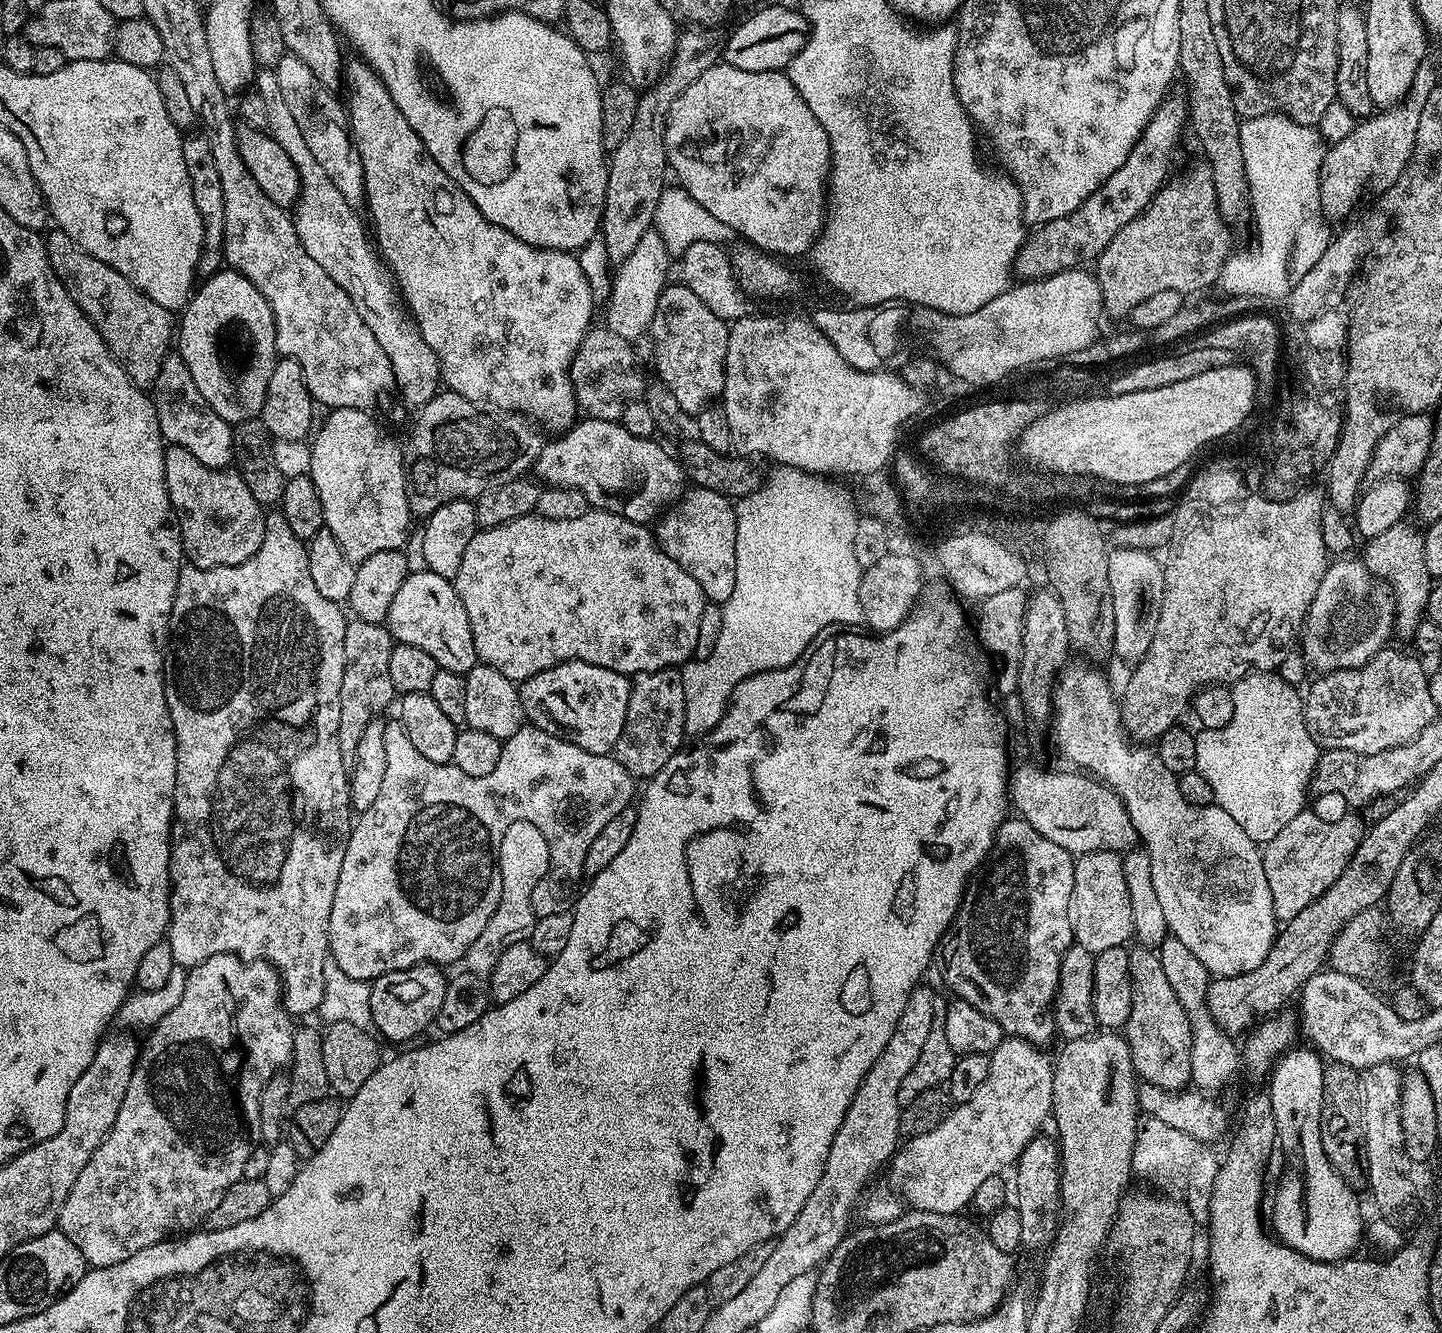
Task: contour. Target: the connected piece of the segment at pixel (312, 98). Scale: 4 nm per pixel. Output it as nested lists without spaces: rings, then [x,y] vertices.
[[[286,54],[274,71],[278,86],[282,86],[286,106],[293,112],[298,127],[302,129],[302,139],[310,149],[310,154],[314,154],[318,166],[326,170],[326,178],[330,178],[330,182],[338,186],[338,191],[342,193],[342,198],[346,198],[348,205],[357,210],[363,209],[366,201],[362,158],[358,158],[358,150],[352,143],[345,105],[336,101],[337,93],[333,89],[322,86],[322,82],[314,78],[310,66],[306,66],[302,58]]]

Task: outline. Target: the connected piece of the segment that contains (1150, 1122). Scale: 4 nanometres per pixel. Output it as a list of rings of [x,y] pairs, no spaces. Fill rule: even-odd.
[[[1144,1116],[1136,1126],[1136,1154],[1134,1168],[1144,1176],[1154,1176],[1165,1184],[1169,1193],[1178,1193],[1186,1198],[1186,1203],[1193,1217],[1200,1218],[1207,1213],[1208,1202],[1212,1190],[1216,1186],[1216,1175],[1220,1169],[1220,1160],[1211,1152],[1211,1147],[1205,1146],[1190,1134],[1178,1130],[1175,1123],[1167,1124],[1162,1118]]]

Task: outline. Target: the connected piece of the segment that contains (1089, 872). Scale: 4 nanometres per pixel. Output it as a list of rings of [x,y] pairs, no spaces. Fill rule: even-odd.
[[[1088,852],[1075,857],[1074,894],[1070,894],[1070,922],[1073,941],[1093,954],[1111,948],[1123,948],[1133,939],[1130,918],[1130,894],[1126,891],[1126,878],[1122,875],[1122,856],[1118,852]]]

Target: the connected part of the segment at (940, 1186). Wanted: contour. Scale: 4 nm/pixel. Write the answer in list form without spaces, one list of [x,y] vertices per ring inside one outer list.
[[[1005,1038],[988,1057],[990,1074],[974,1098],[965,1104],[957,1104],[950,1115],[930,1134],[911,1137],[895,1153],[892,1168],[892,1184],[909,1209],[934,1214],[955,1216],[971,1205],[975,1191],[982,1182],[992,1176],[1000,1176],[1003,1168],[1011,1169],[1019,1160],[1022,1150],[1041,1131],[1044,1123],[1049,1123],[1052,1115],[1052,1065],[1051,1055],[1047,1056],[1043,1047],[1031,1044],[1028,1040]]]

